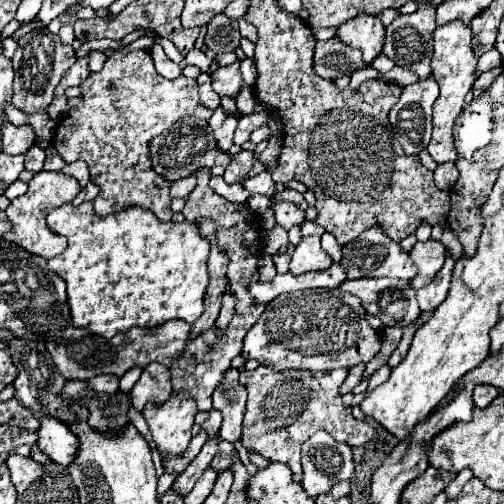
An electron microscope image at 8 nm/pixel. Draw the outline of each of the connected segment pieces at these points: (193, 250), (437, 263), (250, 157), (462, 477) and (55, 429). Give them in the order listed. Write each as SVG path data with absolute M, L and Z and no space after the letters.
M86 201L82 203L80 207L74 207L70 203L54 209L48 213L48 227L54 231L54 233L60 233L68 239L68 247L64 253L60 253L58 257L50 259L48 261L48 267L66 281L66 287L68 287L68 305L70 305L70 315L72 315L72 325L74 327L82 327L82 329L90 329L92 333L96 335L102 335L106 339L112 339L116 333L128 333L132 327L146 327L146 329L152 329L152 327L158 327L158 325L164 325L166 321L170 319L184 319L188 323L194 323L202 311L204 311L204 291L206 291L206 285L208 285L208 269L206 269L206 259L208 259L208 253L210 253L210 243L206 241L206 237L202 237L198 233L198 225L196 223L190 223L190 221L182 221L182 223L174 223L174 221L158 221L158 217L154 217L154 213L150 213L148 209L142 209L138 205L122 211L122 213L114 213L114 215L106 215L106 217L98 217L94 215L94 209L92 209L92 203Z
M428 239L424 243L418 241L412 247L410 259L418 267L418 275L414 277L414 281L410 281L410 285L414 285L414 289L420 289L432 281L432 277L444 263L444 253L446 253L446 247L434 239Z
M238 151L238 153L234 153L230 165L226 167L224 179L228 183L244 183L248 179L248 173L250 173L254 161L256 161L254 151Z
M462 469L452 481L450 481L450 485L446 487L446 497L448 499L454 499L454 497L458 497L458 493L462 491L462 487L468 483L472 479L472 473L470 473L470 469Z
M40 417L36 433L40 451L44 451L54 463L70 465L78 449L78 437L62 421L54 421L54 417Z

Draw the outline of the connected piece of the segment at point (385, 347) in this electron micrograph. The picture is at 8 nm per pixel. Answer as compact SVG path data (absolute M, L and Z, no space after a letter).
M390 327L390 329L384 329L384 337L382 337L382 349L378 353L378 357L374 357L374 361L368 361L366 363L366 371L364 371L364 379L368 379L374 371L378 371L386 361L388 357L392 355L392 351L398 347L398 341L402 337L402 329L398 327Z

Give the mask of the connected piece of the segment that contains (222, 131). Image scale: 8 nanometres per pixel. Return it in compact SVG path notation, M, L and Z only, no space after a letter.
M218 107L218 109L212 113L212 117L208 119L208 127L214 131L216 145L218 145L220 151L230 153L230 147L234 145L232 137L234 137L236 125L238 125L238 119L236 119L234 115L224 113L222 107Z

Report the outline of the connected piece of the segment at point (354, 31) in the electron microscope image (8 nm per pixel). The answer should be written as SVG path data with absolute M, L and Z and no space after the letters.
M360 13L358 17L352 17L350 21L344 21L338 25L336 35L362 51L362 59L370 65L376 55L382 51L382 41L384 41L384 25L376 15Z

